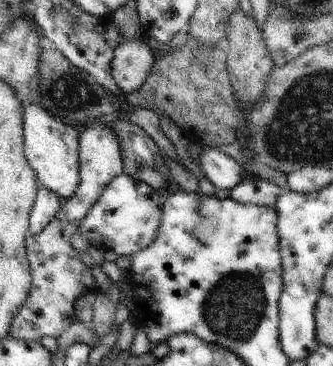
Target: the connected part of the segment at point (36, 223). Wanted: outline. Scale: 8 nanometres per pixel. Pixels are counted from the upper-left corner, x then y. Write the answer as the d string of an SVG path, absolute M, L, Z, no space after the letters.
M40 186L33 203L31 216L29 216L27 236L35 236L41 230L45 230L47 224L53 220L57 211L62 207L63 201L56 192Z

